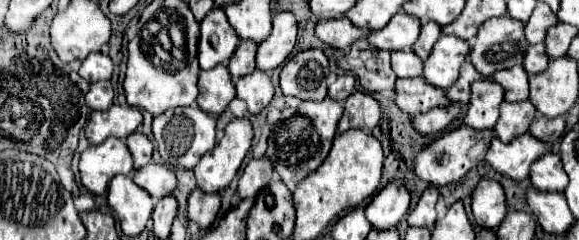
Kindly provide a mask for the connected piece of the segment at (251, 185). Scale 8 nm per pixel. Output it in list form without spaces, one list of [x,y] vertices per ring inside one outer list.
[[[267,157],[249,159],[249,163],[243,169],[243,175],[239,179],[239,197],[255,197],[273,175],[273,165],[269,165]]]

